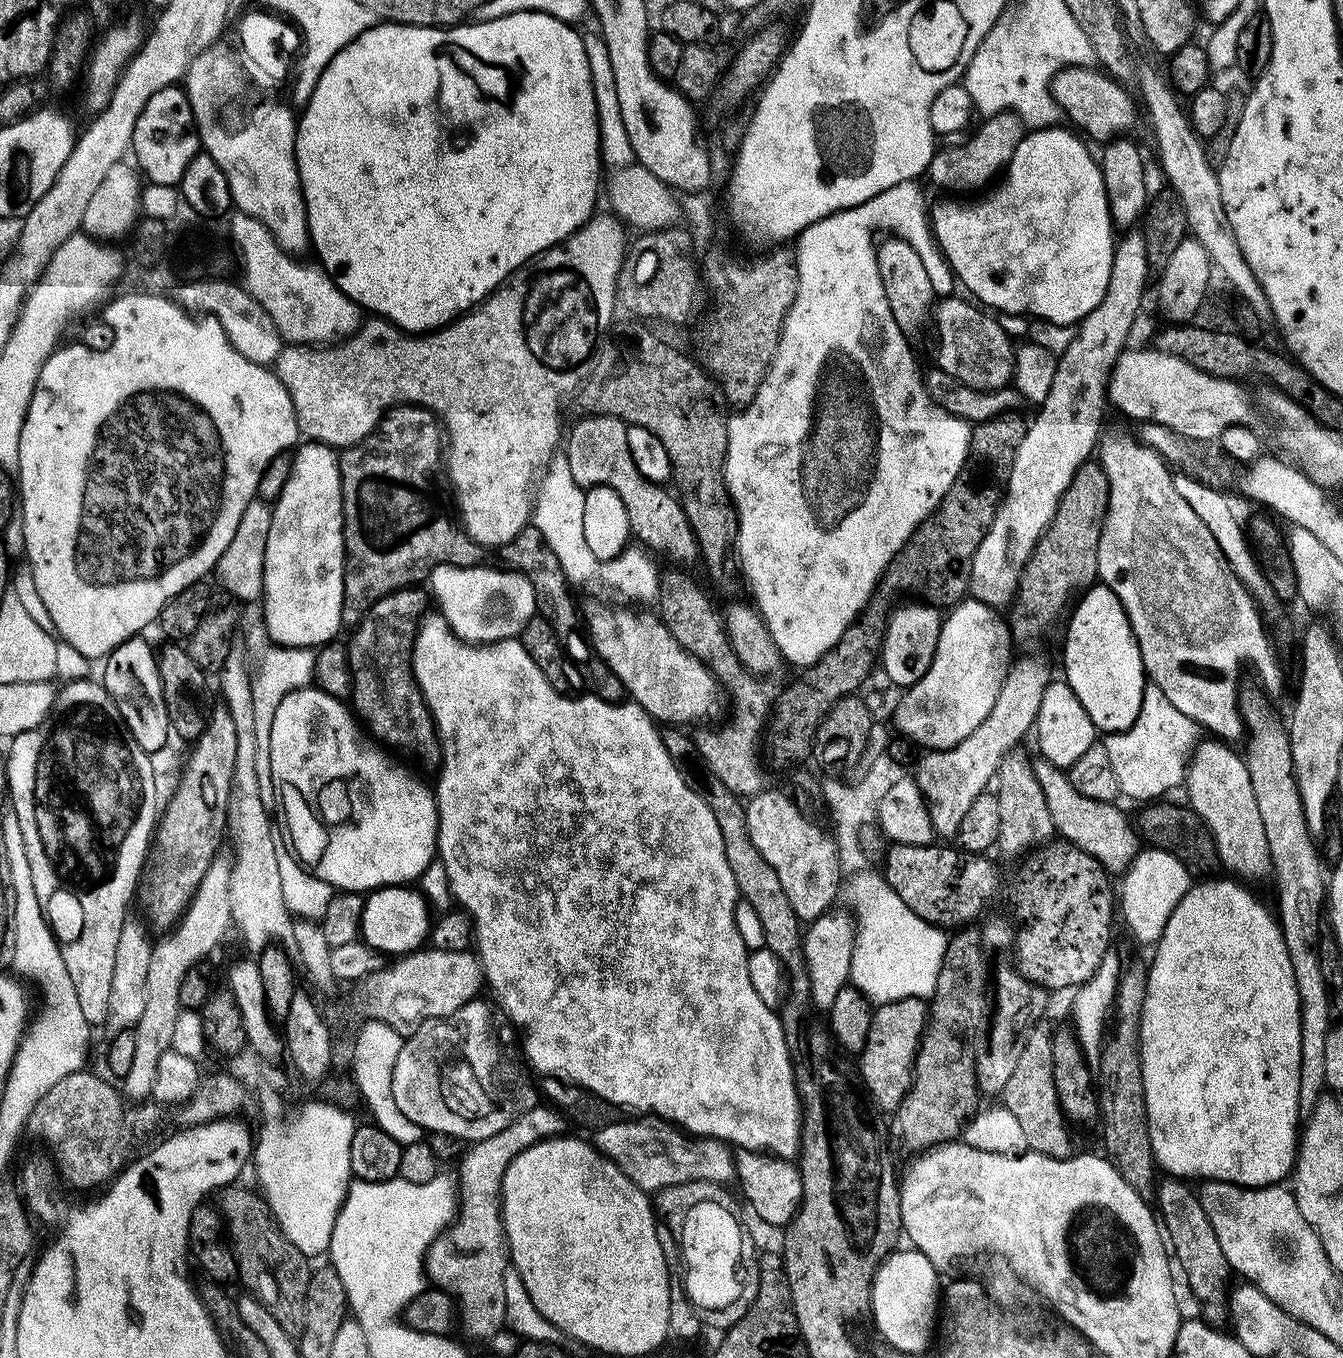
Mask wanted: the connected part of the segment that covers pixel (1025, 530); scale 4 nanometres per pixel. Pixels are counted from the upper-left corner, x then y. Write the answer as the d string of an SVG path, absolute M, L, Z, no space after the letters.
M1128 230L1124 236L1115 241L1114 258L1110 270L1110 282L1102 302L1090 310L1084 319L1079 321L1075 329L1076 337L1068 344L1064 353L1059 353L1056 369L1054 370L1054 382L1046 394L1044 403L1039 405L1037 414L1025 427L1024 437L1014 454L1014 462L1010 470L1008 486L1004 490L1004 501L996 511L994 522L982 538L982 546L974 554L972 573L968 579L970 596L973 600L980 600L983 604L989 604L997 610L1004 610L1016 599L1016 587L1020 585L1020 575L1030 558L1030 554L1036 549L1036 543L1040 535L1048 529L1048 524L1054 518L1054 514L1060 505L1060 499L1066 494L1074 474L1080 467L1089 463L1088 456L1097 451L1096 438L1100 434L1100 419L1104 416L1104 407L1109 407L1108 378L1116 359L1125 351L1128 335L1140 316L1140 307L1144 304L1144 291L1150 288L1150 277L1146 262L1146 238L1143 231Z

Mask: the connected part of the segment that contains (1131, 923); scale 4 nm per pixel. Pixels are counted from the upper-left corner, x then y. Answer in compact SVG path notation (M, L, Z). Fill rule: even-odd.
M1141 850L1127 872L1123 873L1122 880L1124 885L1118 888L1118 906L1122 908L1133 938L1140 944L1155 945L1162 930L1166 930L1166 922L1170 922L1170 914L1174 914L1174 906L1182 902L1189 890L1190 873L1187 864L1168 852Z

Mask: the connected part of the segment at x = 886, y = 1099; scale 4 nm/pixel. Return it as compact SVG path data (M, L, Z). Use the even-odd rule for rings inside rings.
M918 996L892 1000L889 1004L879 1005L873 1011L866 1046L858 1053L858 1071L881 1113L895 1112L902 1098L906 1098L912 1085L916 1051L927 1022L928 1004Z

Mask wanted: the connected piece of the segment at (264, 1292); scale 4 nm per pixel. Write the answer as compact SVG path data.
M228 1186L219 1193L218 1207L224 1217L227 1239L232 1239L232 1252L236 1255L236 1268L247 1291L260 1301L288 1336L298 1338L302 1334L302 1322L306 1322L306 1286L310 1275L309 1257L303 1256L276 1227L263 1195L241 1186Z

